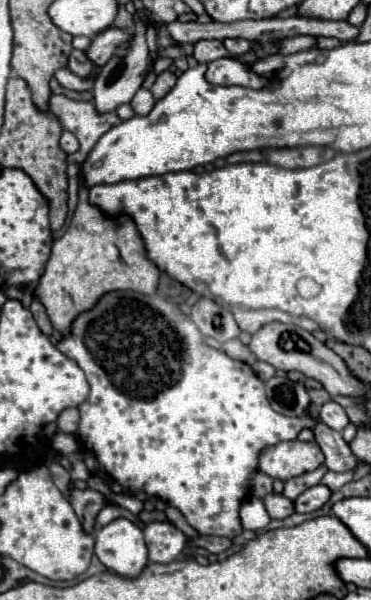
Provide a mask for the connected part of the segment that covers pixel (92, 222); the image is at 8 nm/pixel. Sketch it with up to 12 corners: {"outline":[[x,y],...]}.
{"outline":[[80,201],[34,287],[60,333],[108,291],[154,295],[136,223]]}

